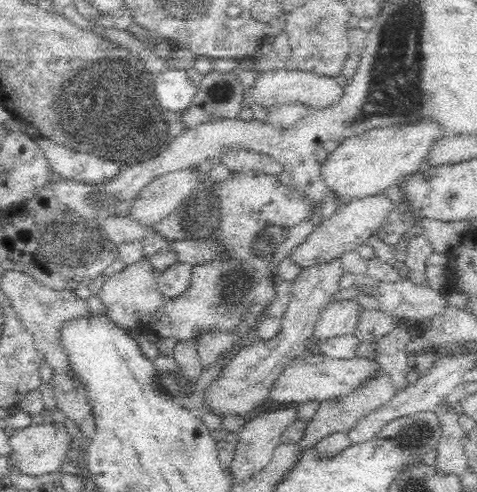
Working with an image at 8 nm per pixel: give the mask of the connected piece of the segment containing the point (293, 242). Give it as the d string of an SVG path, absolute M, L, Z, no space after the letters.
M304 219L294 226L286 229L286 239L282 244L278 244L276 252L270 256L268 260L268 275L270 275L273 286L278 286L281 283L279 277L279 265L289 256L290 252L296 246L300 246L304 240L307 240L314 232L314 224L312 219Z

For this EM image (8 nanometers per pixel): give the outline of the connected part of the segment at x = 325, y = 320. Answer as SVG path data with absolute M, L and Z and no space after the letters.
M357 299L331 303L326 311L321 313L317 325L300 355L312 355L314 346L318 346L320 342L329 338L343 334L353 334L358 315L362 309Z

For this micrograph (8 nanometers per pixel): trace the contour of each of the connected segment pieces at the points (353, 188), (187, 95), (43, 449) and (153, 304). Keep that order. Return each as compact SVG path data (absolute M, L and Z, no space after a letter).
M427 118L409 125L371 128L342 140L334 150L325 152L325 157L319 163L319 176L330 194L338 198L340 209L350 200L384 192L389 186L398 185L402 178L428 170L430 166L425 163L428 149L446 134L438 123Z
M169 68L155 76L155 96L162 108L183 111L196 94L196 82L186 70Z
M42 422L42 424L30 425L27 428L17 429L9 436L11 455L13 456L14 468L18 472L28 476L42 476L60 471L60 466L67 462L72 437L63 423Z
M148 258L135 261L134 264L127 265L122 272L104 277L101 280L101 287L97 290L96 296L102 307L104 306L105 316L114 324L123 329L140 329L148 324L149 320L162 307L166 299L162 296L159 289L158 273Z

